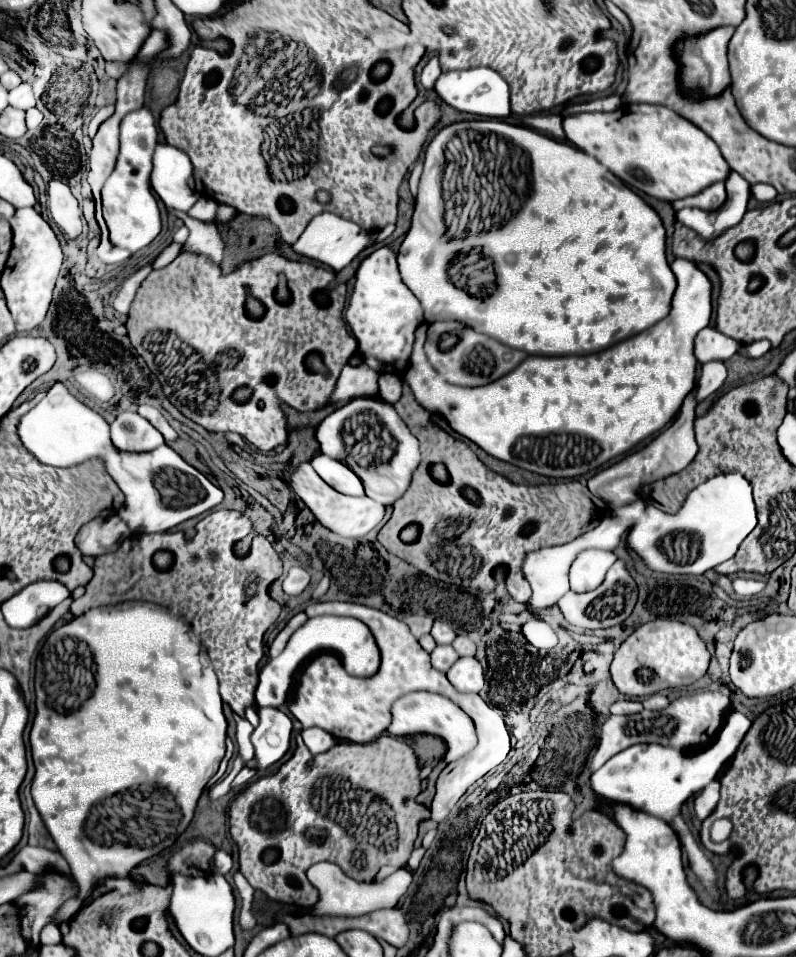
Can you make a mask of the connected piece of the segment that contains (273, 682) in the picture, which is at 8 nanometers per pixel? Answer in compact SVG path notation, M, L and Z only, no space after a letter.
M316 616L316 618L310 618L304 626L300 626L292 634L284 652L280 656L272 658L260 670L260 682L256 688L256 704L260 708L284 706L296 668L316 652L336 652L340 656L346 672L352 676L372 676L372 674L376 674L378 664L380 664L380 650L376 646L376 640L374 640L370 628L364 622L354 620L354 618L340 618L340 616Z

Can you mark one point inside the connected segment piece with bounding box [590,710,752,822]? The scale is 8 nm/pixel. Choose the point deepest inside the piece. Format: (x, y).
(656, 779)

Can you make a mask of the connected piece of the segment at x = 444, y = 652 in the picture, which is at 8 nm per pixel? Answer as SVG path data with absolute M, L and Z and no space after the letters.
M436 646L432 650L432 666L440 672L448 672L450 666L458 660L460 656L456 654L456 650L452 646Z

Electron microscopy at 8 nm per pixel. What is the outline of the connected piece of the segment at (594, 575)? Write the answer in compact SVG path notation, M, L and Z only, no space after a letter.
M584 550L570 566L570 588L574 592L588 592L602 584L608 568L616 562L614 552Z

